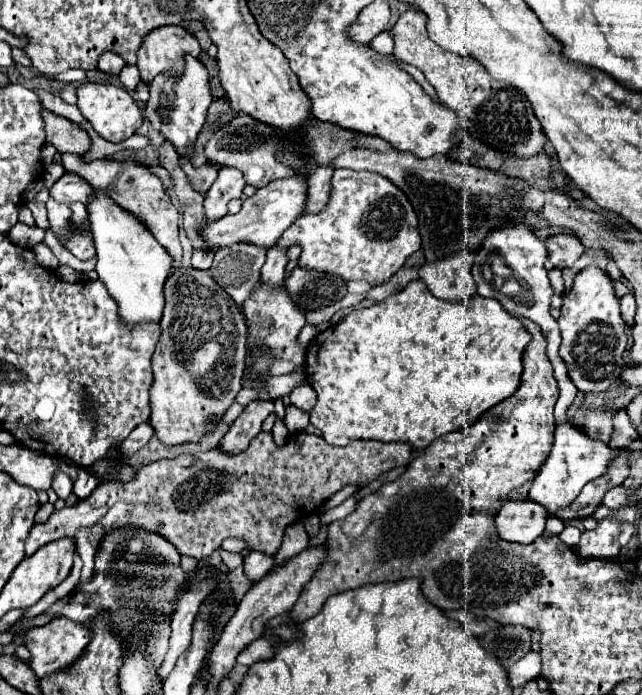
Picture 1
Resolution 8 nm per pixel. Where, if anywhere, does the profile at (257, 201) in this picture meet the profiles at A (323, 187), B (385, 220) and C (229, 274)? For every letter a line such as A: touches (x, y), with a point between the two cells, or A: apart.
A: touches (307, 191)
B: touches (287, 228)
C: touches (243, 242)

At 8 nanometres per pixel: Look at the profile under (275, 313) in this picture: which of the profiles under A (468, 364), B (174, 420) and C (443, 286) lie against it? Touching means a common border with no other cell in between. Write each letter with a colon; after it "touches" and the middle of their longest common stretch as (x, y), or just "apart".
A: touches (305, 355)
B: touches (246, 329)
C: apart

